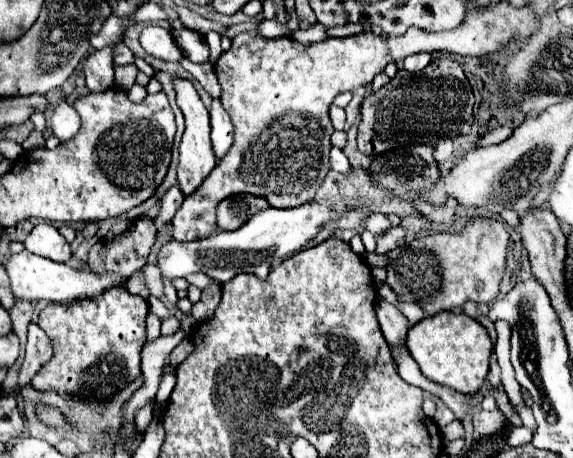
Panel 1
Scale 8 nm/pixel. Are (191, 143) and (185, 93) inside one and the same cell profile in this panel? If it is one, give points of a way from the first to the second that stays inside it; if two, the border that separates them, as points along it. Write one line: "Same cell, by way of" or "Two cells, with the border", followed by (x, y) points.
Same cell, by way of (189, 113)

